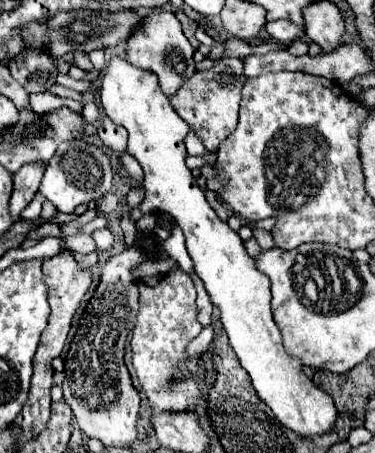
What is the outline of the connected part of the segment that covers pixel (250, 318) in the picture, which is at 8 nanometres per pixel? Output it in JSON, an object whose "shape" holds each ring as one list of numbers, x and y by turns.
{"shape":[[113,55,107,61,107,67,101,77,101,105,103,111,109,115,109,119,117,125,123,125,129,131,129,143,127,153,131,153,139,165,145,171,145,199,139,207,131,209,131,219,137,221,139,217,153,213,153,211,165,211,173,215,177,225,185,233,187,251,195,263,195,273,205,283,205,289,211,297,211,303,221,311,221,323,225,327,225,333,229,337,229,343,233,351,237,353,241,367,249,373,253,387,259,395,259,399,273,411,273,415,291,431,295,431,301,437,317,437,325,435,333,429,337,421,337,407,329,393,319,389,303,371,297,357,291,357,283,345,283,335,279,333,279,327,275,325,273,313,271,313,271,289,269,289,269,277,265,273,259,273,255,269,255,259,247,253,243,239,217,217,217,213,211,209,211,205,205,199,205,193,197,187,197,181,193,179,189,167,185,165,185,145,183,139,189,133,189,125,175,113,169,99,159,89,157,77,149,69,139,69,137,65,129,65,127,59]]}

